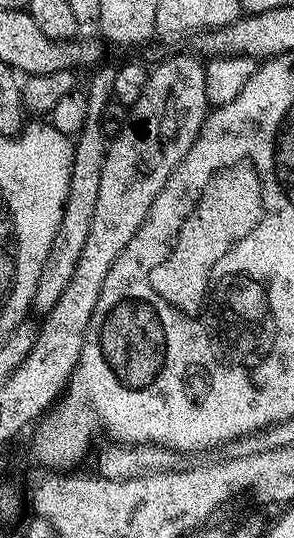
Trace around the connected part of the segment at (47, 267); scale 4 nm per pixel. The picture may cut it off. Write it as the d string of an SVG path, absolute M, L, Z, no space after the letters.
M102 66L93 73L90 85L84 88L88 102L88 118L86 126L78 133L73 141L74 161L68 178L68 194L62 207L62 221L52 238L52 250L46 261L42 263L40 278L36 282L33 311L45 314L60 302L60 294L68 282L72 282L72 274L76 271L76 262L80 262L80 250L84 250L84 242L88 238L88 226L92 226L92 217L96 211L96 197L100 191L100 176L104 170L104 160L108 147L108 138L102 133L102 115L106 105L114 100L114 87L116 86L117 67Z

